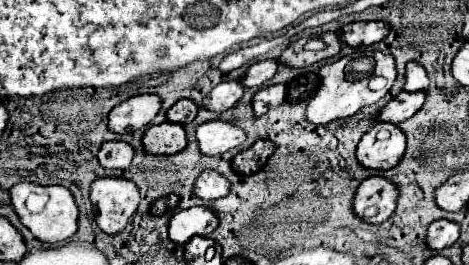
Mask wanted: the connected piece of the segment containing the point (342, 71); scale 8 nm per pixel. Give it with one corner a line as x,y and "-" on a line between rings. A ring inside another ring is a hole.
356,49
352,55
344,55
340,59
336,59
334,63
326,63
320,67
320,85
316,95
310,99
308,103
308,111
306,111
306,119
310,123
330,123
332,119
342,119
342,117
350,117
356,111
360,111
366,105
374,105
378,103
394,85
396,81
396,63
394,63
394,55
378,51
378,49
-
372,75
380,75
386,79
386,87
382,91
372,91
370,89
370,77

